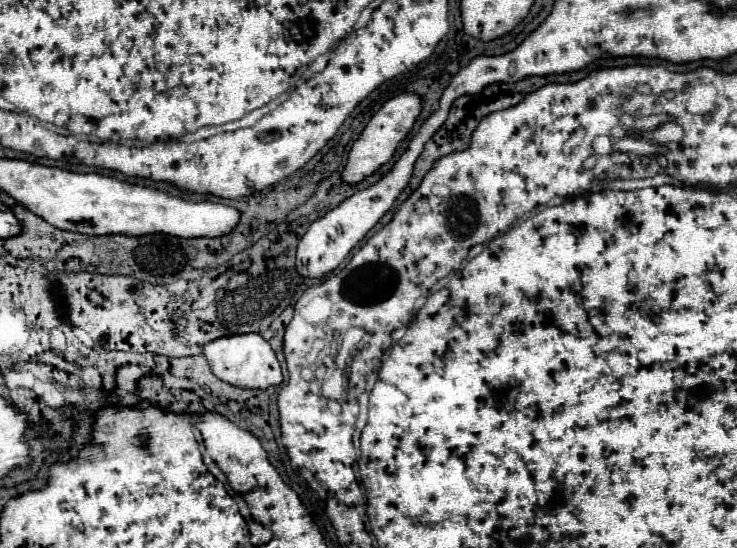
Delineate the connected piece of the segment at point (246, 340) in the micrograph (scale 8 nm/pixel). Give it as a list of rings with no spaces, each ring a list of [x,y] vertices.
[[[241,334],[241,336],[227,336],[211,340],[203,350],[213,374],[237,388],[269,388],[279,386],[283,382],[281,366],[275,358],[273,348],[259,336],[259,334]]]

